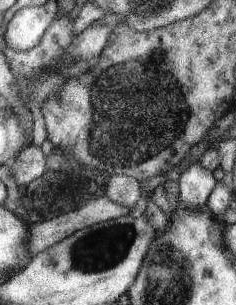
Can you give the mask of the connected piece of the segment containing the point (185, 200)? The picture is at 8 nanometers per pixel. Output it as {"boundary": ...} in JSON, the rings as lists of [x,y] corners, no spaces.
{"boundary":[[[199,160],[189,164],[180,172],[177,202],[188,209],[200,209],[215,185],[212,171],[201,167]]]}

